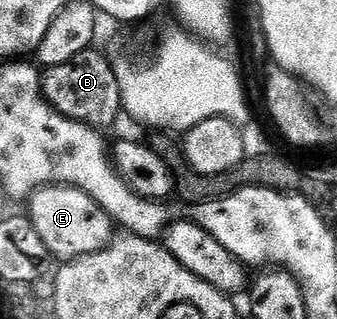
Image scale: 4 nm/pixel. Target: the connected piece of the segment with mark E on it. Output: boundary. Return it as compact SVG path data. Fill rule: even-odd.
M43 186L29 199L29 217L52 259L72 262L75 258L101 252L113 237L113 223L104 210L85 192L72 186Z

